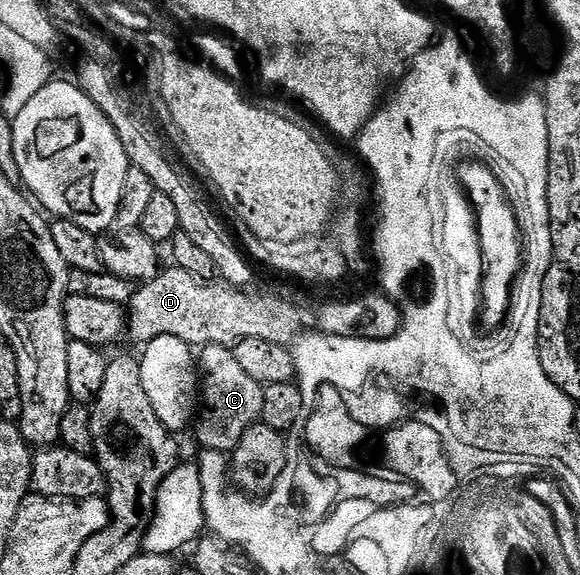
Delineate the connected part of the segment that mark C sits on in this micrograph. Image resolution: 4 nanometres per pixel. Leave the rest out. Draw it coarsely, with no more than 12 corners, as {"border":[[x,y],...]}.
{"border":[[231,346],[198,355],[205,451],[231,453],[261,422],[265,388]]}

